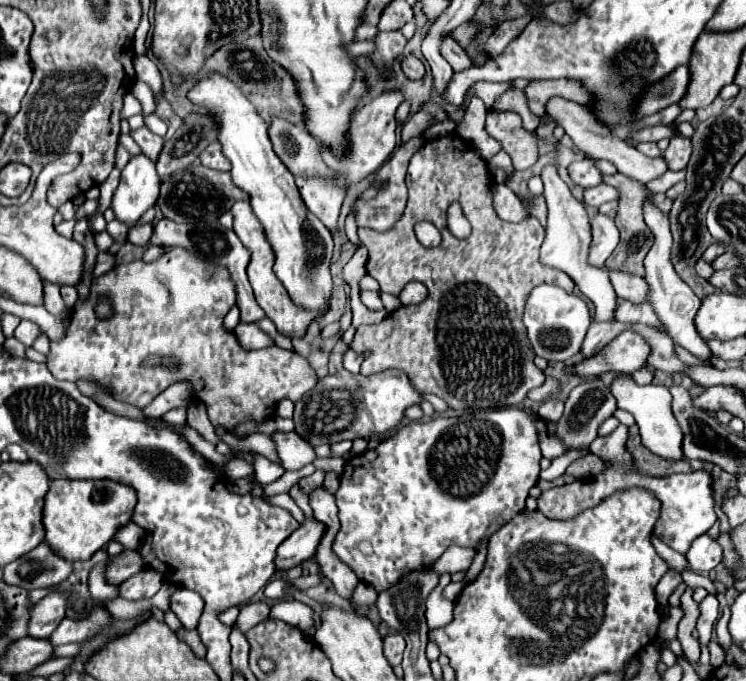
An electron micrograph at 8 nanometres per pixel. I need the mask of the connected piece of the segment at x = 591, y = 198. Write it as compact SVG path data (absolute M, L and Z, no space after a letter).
M597 185L597 187L591 187L591 189L585 189L583 193L583 203L589 205L589 207L599 207L601 203L607 203L607 201L613 201L617 199L617 189L611 187L611 185Z

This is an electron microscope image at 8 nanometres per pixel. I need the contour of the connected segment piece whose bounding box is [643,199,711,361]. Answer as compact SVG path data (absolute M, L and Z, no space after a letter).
M647 199L645 201L645 213L643 213L643 219L647 223L647 227L651 229L653 237L655 237L655 243L651 247L651 251L647 253L645 257L645 281L649 283L649 303L653 305L655 313L659 315L661 323L667 327L669 331L669 337L685 347L687 351L691 351L693 355L697 355L699 359L703 361L709 361L711 359L711 351L709 351L709 345L703 337L699 337L697 329L695 329L695 313L699 311L699 297L681 281L681 277L675 273L673 265L671 265L671 231L669 231L669 219L667 215L651 201Z

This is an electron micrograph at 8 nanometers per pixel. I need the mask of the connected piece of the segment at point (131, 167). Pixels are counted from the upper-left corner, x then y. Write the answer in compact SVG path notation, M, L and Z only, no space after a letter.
M139 153L121 171L121 183L113 195L113 211L119 221L135 223L159 197L159 177L155 163Z

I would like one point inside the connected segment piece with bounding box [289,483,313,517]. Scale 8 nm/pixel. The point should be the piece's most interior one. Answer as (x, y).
(301, 499)

